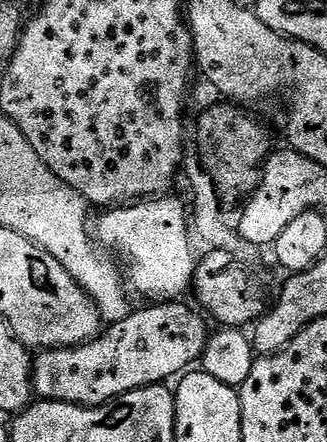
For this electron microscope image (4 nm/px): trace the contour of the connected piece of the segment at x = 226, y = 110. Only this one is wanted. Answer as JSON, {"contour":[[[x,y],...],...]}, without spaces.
{"contour":[[[219,102],[219,107],[210,107],[198,119],[198,148],[196,154],[201,159],[208,177],[212,179],[212,185],[216,187],[216,193],[222,199],[223,208],[237,208],[247,197],[254,194],[258,187],[260,168],[272,154],[270,147],[270,135],[250,115],[245,115],[243,108],[231,105],[229,102]]]}

